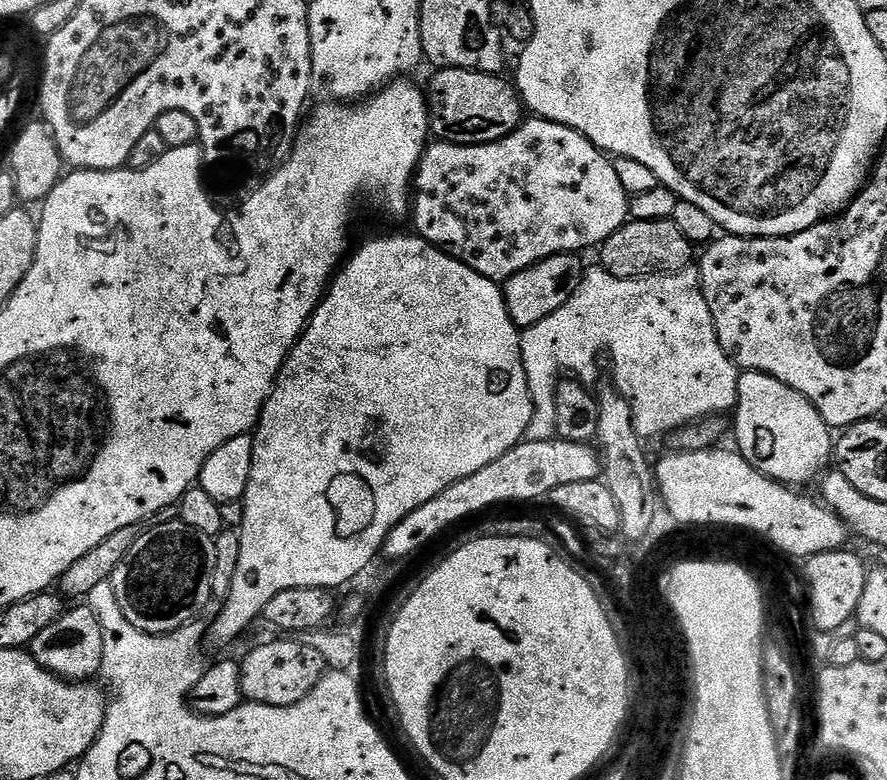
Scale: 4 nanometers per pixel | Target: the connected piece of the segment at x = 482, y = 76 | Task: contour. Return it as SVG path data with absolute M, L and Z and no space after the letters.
M442 68L431 73L432 81L426 84L428 97L428 123L437 141L446 144L489 144L506 138L526 119L524 101L511 79L490 72L477 72L475 68Z

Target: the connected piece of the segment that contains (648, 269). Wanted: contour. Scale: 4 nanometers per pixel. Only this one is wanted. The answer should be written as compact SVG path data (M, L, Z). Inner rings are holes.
M629 219L610 238L606 238L599 245L599 267L605 268L614 278L633 280L639 276L658 276L669 272L682 272L693 263L692 252L694 245L678 230L673 220L655 220L654 222L642 222Z

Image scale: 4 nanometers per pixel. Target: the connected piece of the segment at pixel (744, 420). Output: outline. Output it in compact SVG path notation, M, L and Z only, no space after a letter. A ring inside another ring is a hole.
M744 372L738 382L735 416L735 447L740 455L750 462L750 466L779 484L800 486L796 484L815 481L833 459L833 429L806 397L778 382L778 378L761 372Z

